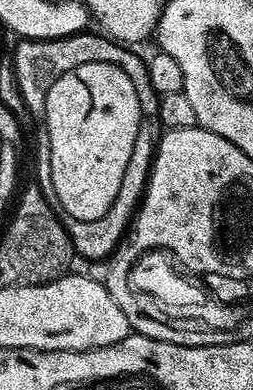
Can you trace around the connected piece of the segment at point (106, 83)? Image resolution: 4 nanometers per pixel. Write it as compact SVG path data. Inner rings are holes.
M93 62L61 75L46 95L45 127L51 147L49 186L55 191L58 207L63 207L72 221L100 220L113 206L125 166L129 166L129 154L133 154L133 118L139 116L139 107L133 106L131 84L125 83L121 70Z

